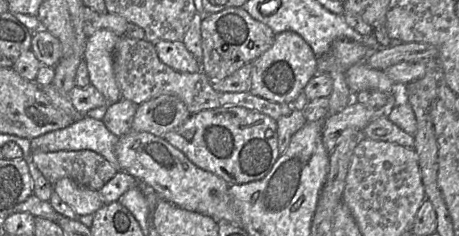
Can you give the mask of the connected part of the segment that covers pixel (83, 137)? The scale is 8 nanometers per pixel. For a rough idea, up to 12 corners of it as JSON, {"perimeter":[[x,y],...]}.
{"perimeter":[[85,116],[31,139],[35,152],[92,150],[118,172],[118,140]]}

